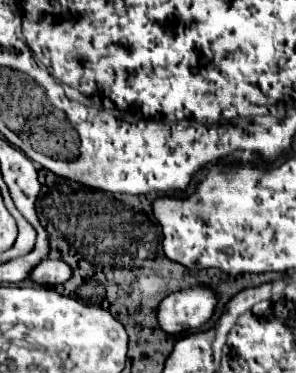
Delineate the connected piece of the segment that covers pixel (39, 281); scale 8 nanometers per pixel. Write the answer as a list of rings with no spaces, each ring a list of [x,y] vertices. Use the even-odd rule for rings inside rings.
[[[44,259],[30,271],[30,281],[34,281],[36,285],[50,287],[50,285],[60,285],[68,281],[70,275],[72,275],[72,269],[64,261]]]

